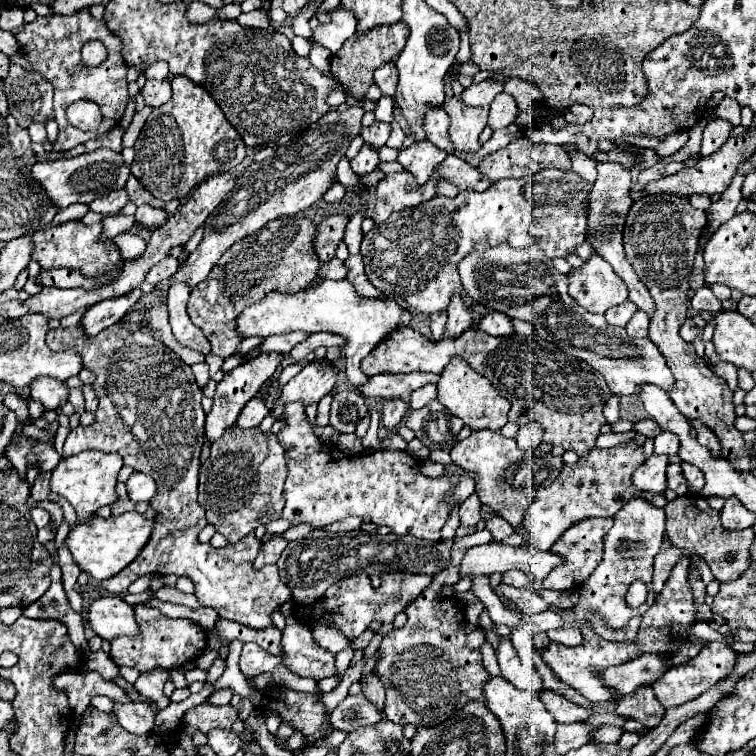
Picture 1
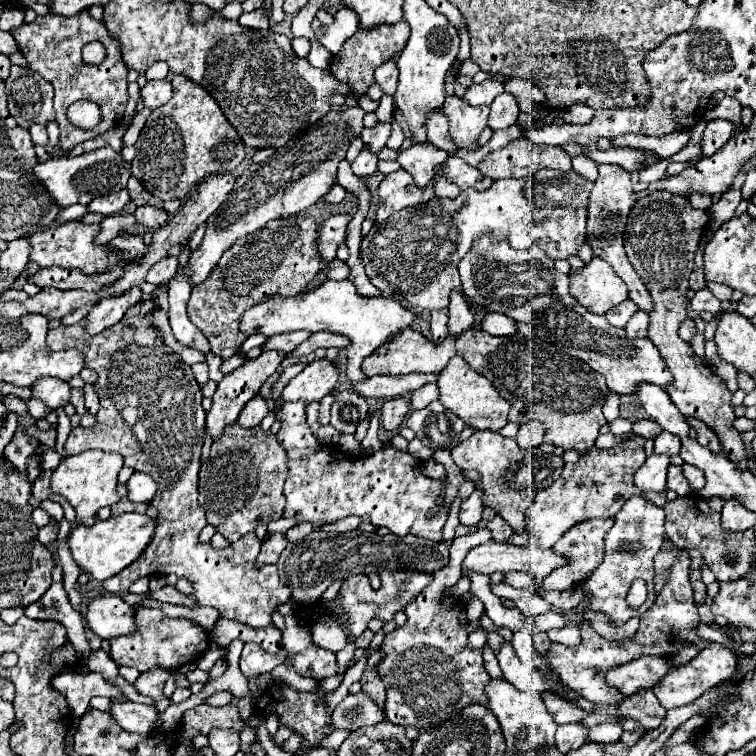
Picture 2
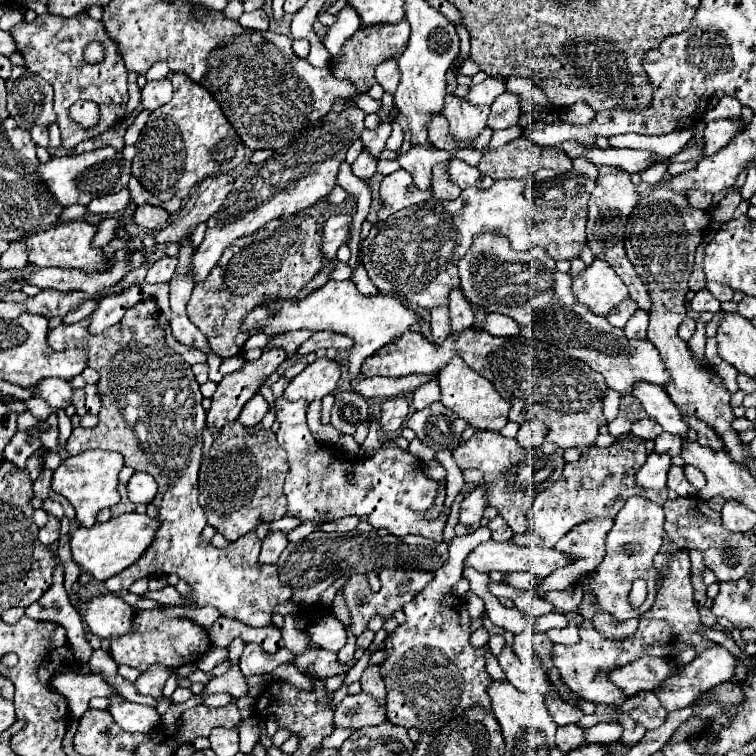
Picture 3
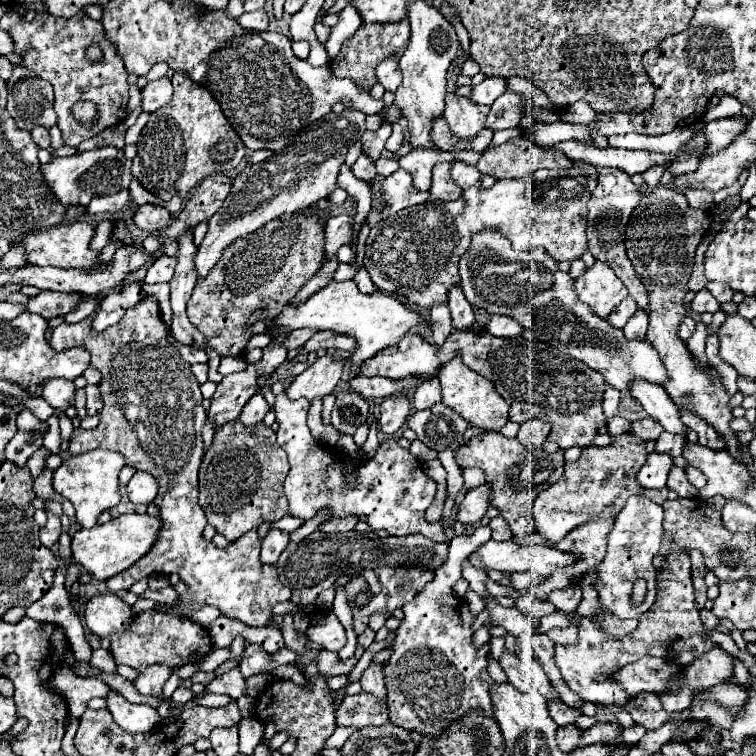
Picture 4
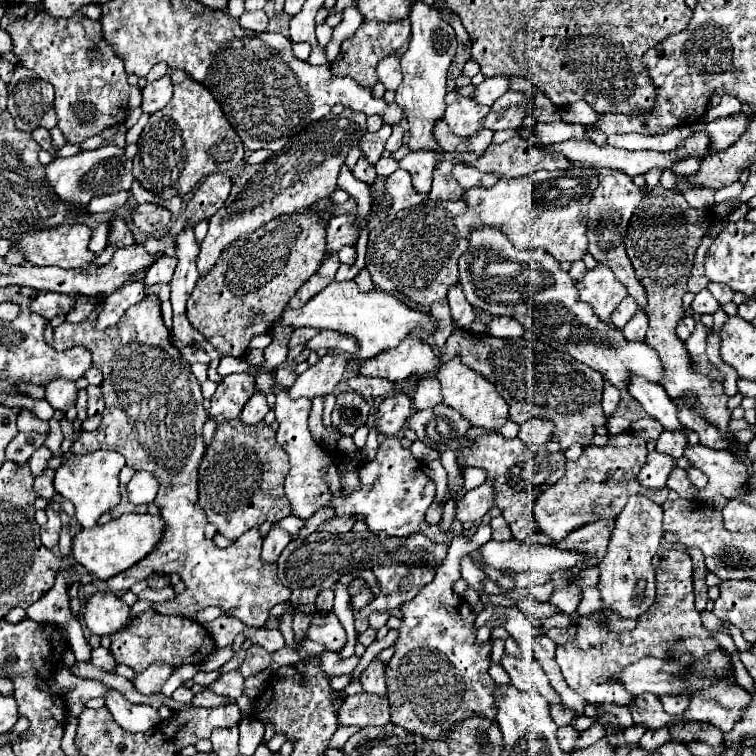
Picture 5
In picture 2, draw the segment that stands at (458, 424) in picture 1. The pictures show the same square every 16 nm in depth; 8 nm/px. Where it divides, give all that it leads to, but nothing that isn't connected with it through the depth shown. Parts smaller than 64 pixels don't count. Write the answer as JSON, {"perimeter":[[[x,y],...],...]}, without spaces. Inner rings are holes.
{"perimeter":[[[438,400],[422,410],[414,410],[406,418],[406,426],[416,432],[416,438],[432,450],[452,450],[458,444],[458,434],[464,422],[444,408]]]}

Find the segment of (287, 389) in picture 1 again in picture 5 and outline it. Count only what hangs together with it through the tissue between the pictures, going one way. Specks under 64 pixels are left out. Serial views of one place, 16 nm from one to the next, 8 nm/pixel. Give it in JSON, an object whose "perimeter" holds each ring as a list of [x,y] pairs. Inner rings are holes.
{"perimeter":[[[342,354],[336,356],[322,356],[314,366],[310,366],[306,372],[298,374],[296,382],[286,390],[294,400],[296,398],[316,398],[332,394],[336,384],[340,382],[344,368],[348,364],[348,358]]]}

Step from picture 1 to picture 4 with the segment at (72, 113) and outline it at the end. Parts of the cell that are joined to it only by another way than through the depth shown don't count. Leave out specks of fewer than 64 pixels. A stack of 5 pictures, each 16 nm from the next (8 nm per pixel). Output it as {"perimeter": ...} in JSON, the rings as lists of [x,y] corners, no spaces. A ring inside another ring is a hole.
{"perimeter":[[[80,100],[80,104],[72,106],[72,116],[76,122],[80,122],[84,126],[92,126],[96,122],[96,106]]]}

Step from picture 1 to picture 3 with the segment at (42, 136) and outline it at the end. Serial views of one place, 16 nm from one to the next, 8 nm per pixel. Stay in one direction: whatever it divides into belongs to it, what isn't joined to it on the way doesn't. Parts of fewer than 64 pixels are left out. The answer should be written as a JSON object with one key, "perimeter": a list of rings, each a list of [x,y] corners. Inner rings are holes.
{"perimeter":[[[32,126],[30,128],[30,134],[32,134],[32,140],[38,144],[38,146],[48,146],[48,130],[46,130],[46,126]]]}

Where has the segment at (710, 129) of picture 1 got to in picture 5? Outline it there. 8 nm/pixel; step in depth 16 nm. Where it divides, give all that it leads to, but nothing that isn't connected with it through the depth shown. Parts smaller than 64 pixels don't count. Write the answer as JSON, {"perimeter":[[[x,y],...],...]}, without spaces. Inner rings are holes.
{"perimeter":[[[744,114],[718,118],[718,120],[708,122],[706,134],[710,138],[710,154],[720,152],[720,150],[728,148],[728,144],[736,142],[738,136],[742,136],[746,132],[748,124],[750,124],[750,120]]]}

